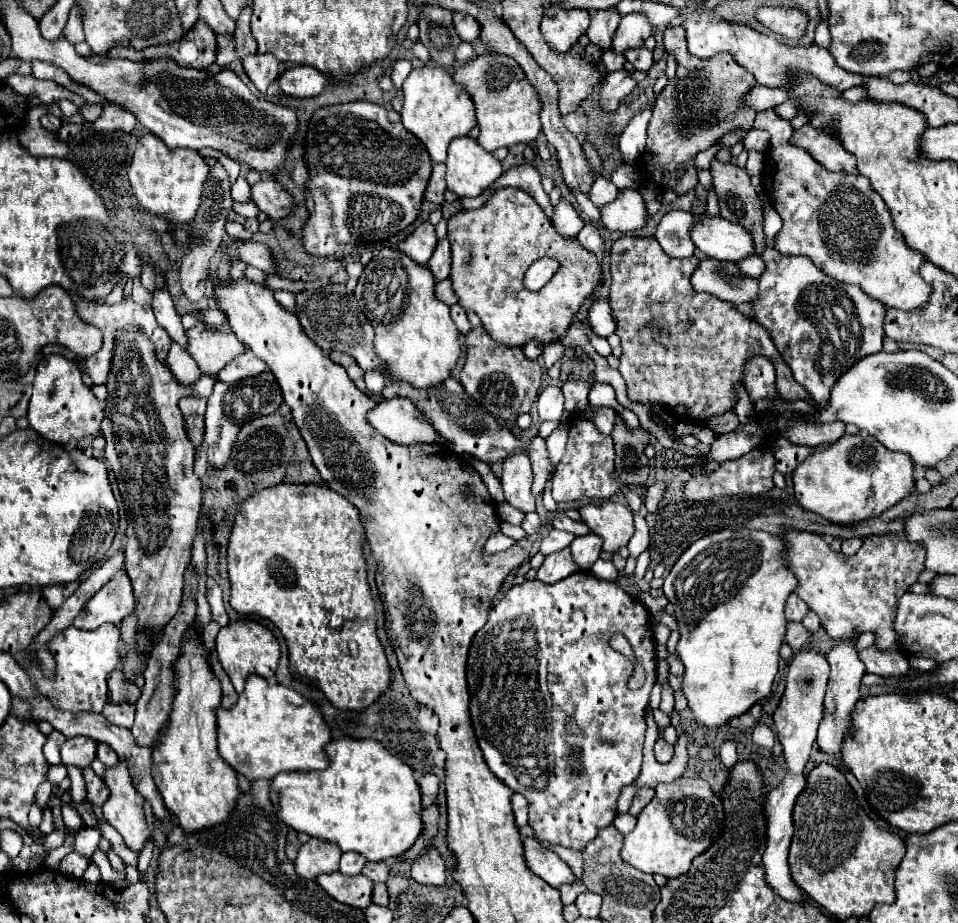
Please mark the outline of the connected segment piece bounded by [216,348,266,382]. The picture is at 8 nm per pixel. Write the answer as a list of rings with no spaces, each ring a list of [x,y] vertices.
[[[246,348],[246,352],[236,356],[230,364],[226,364],[226,368],[222,372],[218,372],[216,378],[222,382],[236,382],[246,376],[256,376],[264,370],[266,370],[266,364],[262,360],[258,360],[250,348]]]

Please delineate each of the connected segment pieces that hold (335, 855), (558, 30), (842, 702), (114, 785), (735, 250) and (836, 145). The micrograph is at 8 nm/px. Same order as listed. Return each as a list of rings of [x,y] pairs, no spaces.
[[[310,838],[298,850],[298,858],[294,860],[296,872],[304,878],[316,878],[322,872],[336,872],[340,862],[340,848],[320,838]]]
[[[550,8],[550,12],[546,12],[542,20],[542,34],[554,48],[554,52],[566,54],[568,50],[572,50],[574,44],[578,44],[580,36],[586,34],[588,26],[590,16],[586,10]]]
[[[856,638],[838,642],[838,646],[834,646],[828,652],[828,664],[830,664],[830,682],[828,682],[828,692],[826,692],[826,720],[822,720],[822,726],[818,728],[818,746],[820,746],[820,750],[840,758],[840,744],[850,726],[850,714],[860,698],[860,692],[858,692],[860,678],[866,672],[862,660],[858,658]]]
[[[120,760],[116,766],[108,766],[104,770],[104,778],[102,780],[110,790],[110,796],[102,806],[104,820],[108,824],[112,824],[122,834],[122,838],[124,838],[124,842],[126,842],[126,846],[130,850],[140,852],[144,848],[146,840],[150,840],[150,830],[148,830],[146,820],[144,820],[144,810],[142,810],[144,808],[144,800],[142,800],[142,796],[138,796],[138,792],[134,788],[134,782],[132,782],[132,776],[130,776],[126,760]]]
[[[694,216],[690,232],[694,246],[708,258],[740,262],[754,254],[754,238],[740,224],[732,224],[720,216],[704,218]]]
[[[806,124],[794,132],[792,144],[806,148],[812,154],[812,158],[820,162],[826,170],[856,174],[854,156],[850,156],[850,152],[842,146],[842,142],[836,136],[826,134],[826,130],[822,132],[812,124]]]

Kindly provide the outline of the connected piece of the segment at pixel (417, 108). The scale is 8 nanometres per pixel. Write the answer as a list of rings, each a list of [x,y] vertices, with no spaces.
[[[424,66],[410,72],[404,86],[404,108],[402,108],[402,124],[408,132],[412,132],[428,150],[434,164],[446,162],[448,144],[458,136],[468,136],[468,132],[476,126],[474,104],[468,92],[452,80],[452,76],[438,66]]]

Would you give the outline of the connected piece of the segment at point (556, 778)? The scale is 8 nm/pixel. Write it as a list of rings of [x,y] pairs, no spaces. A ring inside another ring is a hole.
[[[580,570],[550,586],[540,580],[512,586],[504,598],[494,602],[488,622],[472,638],[466,680],[478,746],[490,772],[528,800],[528,824],[536,840],[582,852],[600,828],[610,826],[616,818],[616,800],[622,788],[638,780],[646,732],[644,712],[656,682],[654,636],[648,622],[648,610],[620,584],[606,584]],[[616,632],[628,638],[636,660],[646,672],[646,682],[638,692],[626,688],[634,662],[610,646],[610,638]],[[568,720],[574,720],[580,728],[578,736],[566,730]]]

